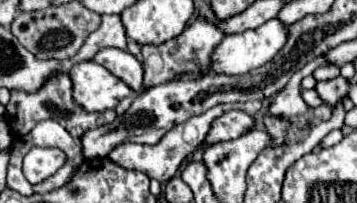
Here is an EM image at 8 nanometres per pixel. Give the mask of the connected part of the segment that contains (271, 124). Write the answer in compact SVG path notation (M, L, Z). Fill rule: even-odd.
M266 117L264 123L266 123L266 129L272 135L274 143L276 145L282 145L284 143L284 133L288 129L288 123L284 119L280 119L280 117Z

